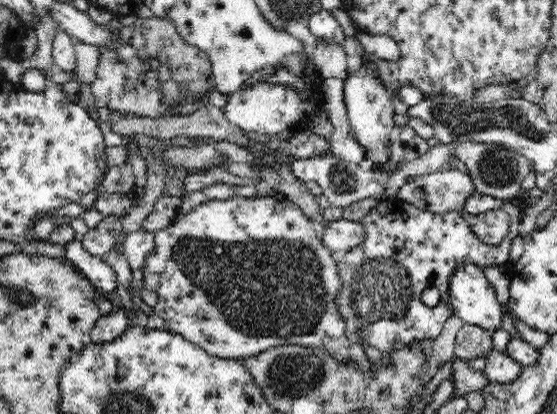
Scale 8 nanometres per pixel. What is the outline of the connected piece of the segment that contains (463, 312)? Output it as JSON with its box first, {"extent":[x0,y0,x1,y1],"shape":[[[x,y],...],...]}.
{"extent":[449,262,501,330],"shape":[[[465,262],[449,278],[449,300],[453,314],[464,323],[485,330],[501,329],[501,303],[495,289],[479,266]]]}

